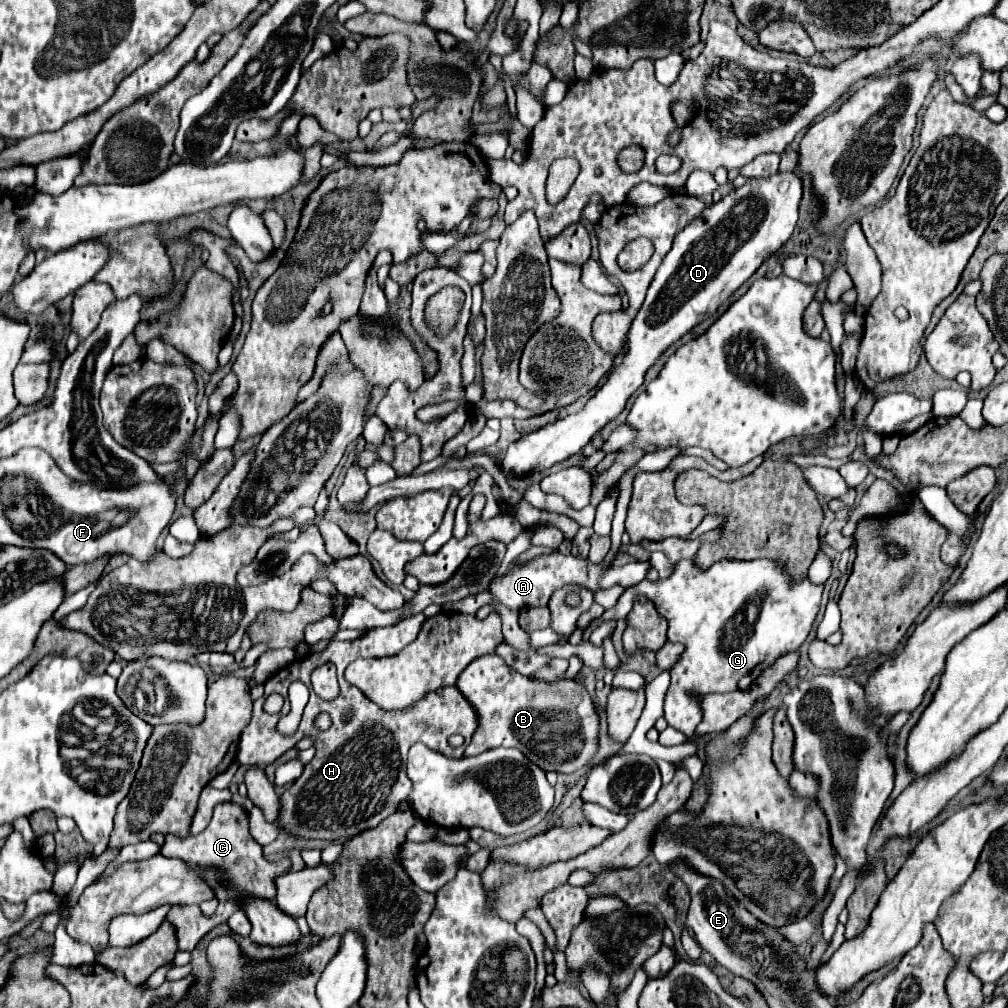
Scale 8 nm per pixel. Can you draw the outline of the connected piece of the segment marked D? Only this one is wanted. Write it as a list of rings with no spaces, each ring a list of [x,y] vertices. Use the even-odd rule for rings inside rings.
[[[778,172],[768,180],[752,178],[744,186],[734,188],[718,204],[708,206],[704,216],[678,232],[672,250],[666,254],[662,268],[658,268],[646,300],[632,322],[628,354],[622,366],[612,372],[608,382],[578,414],[556,420],[510,444],[502,460],[502,472],[520,478],[534,470],[546,470],[580,452],[606,422],[614,420],[624,410],[626,400],[642,386],[646,370],[658,356],[672,342],[714,314],[760,268],[760,264],[792,236],[800,198],[802,182],[792,172]]]

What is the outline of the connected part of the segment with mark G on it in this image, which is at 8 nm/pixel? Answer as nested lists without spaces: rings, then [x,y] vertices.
[[[684,558],[684,560],[680,560],[680,562],[674,564],[674,570],[672,570],[672,574],[670,574],[668,578],[664,578],[664,580],[658,578],[656,582],[642,580],[640,584],[634,584],[634,586],[626,588],[624,594],[622,594],[622,596],[618,598],[618,602],[614,604],[614,608],[606,610],[602,616],[594,618],[594,620],[588,624],[588,628],[584,630],[582,640],[586,642],[586,640],[590,638],[590,634],[592,634],[592,632],[602,624],[602,622],[608,622],[608,620],[614,620],[614,618],[616,618],[616,620],[622,620],[624,616],[628,616],[628,612],[632,610],[632,604],[634,604],[634,600],[636,600],[638,596],[646,596],[646,598],[650,598],[650,600],[658,606],[658,612],[668,620],[668,634],[666,634],[668,642],[680,642],[680,644],[684,644],[684,652],[680,654],[680,658],[676,660],[676,664],[674,664],[672,670],[670,670],[672,682],[670,682],[670,688],[668,688],[668,692],[666,692],[666,700],[664,700],[664,718],[668,720],[668,724],[670,724],[672,728],[684,732],[686,736],[692,736],[694,730],[696,730],[696,726],[698,726],[700,720],[702,720],[702,706],[700,706],[700,700],[698,700],[700,696],[716,694],[716,692],[722,694],[722,692],[748,690],[748,688],[758,680],[760,672],[762,672],[766,666],[770,666],[778,656],[782,656],[782,654],[786,654],[786,652],[792,652],[792,650],[798,650],[798,648],[804,644],[804,640],[808,638],[808,634],[810,634],[810,630],[812,630],[812,626],[814,626],[814,620],[816,620],[816,616],[818,616],[820,596],[822,596],[822,584],[816,586],[816,584],[810,584],[808,580],[798,582],[798,584],[790,584],[790,582],[788,582],[788,576],[786,576],[784,570],[782,570],[782,566],[780,566],[780,564],[774,564],[774,562],[770,562],[770,560],[730,560],[730,558],[722,558],[722,560],[714,562],[708,570],[702,570],[702,568],[694,562],[694,558]]]

